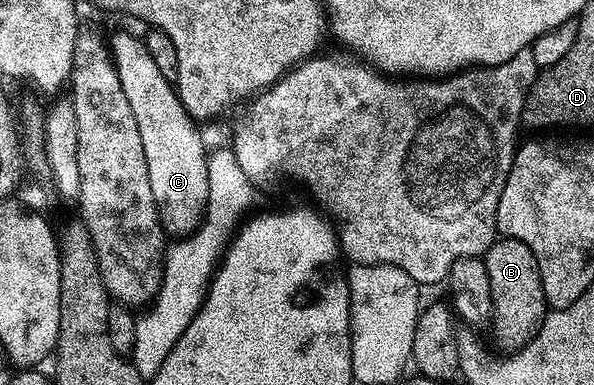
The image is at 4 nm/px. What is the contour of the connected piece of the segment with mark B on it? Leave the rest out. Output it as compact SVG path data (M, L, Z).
M506 236L500 237L488 248L483 263L489 272L490 321L495 322L495 338L500 348L507 350L503 352L518 352L529 345L549 313L539 265L533 252L529 252L521 240Z

